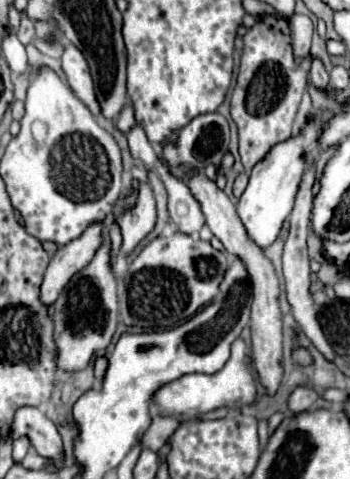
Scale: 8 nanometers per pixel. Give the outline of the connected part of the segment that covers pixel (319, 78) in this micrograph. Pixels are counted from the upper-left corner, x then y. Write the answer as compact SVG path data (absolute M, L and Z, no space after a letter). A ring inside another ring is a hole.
M313 59L311 61L311 83L317 87L317 89L321 89L321 91L325 91L327 87L329 87L329 73L323 69L323 63L319 63L317 59Z

